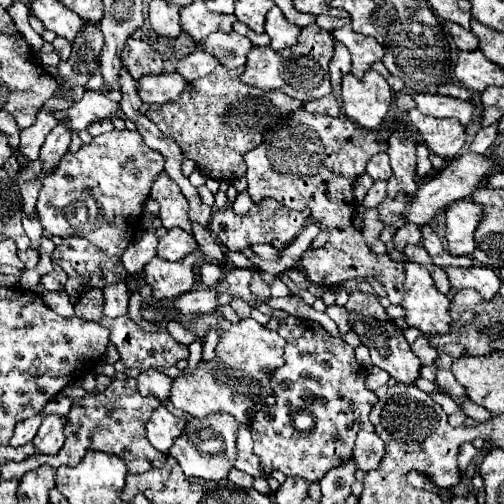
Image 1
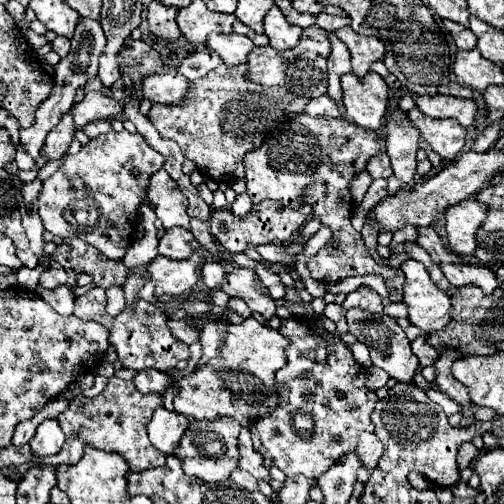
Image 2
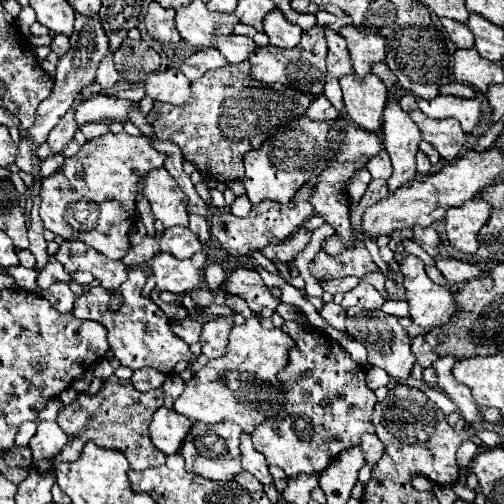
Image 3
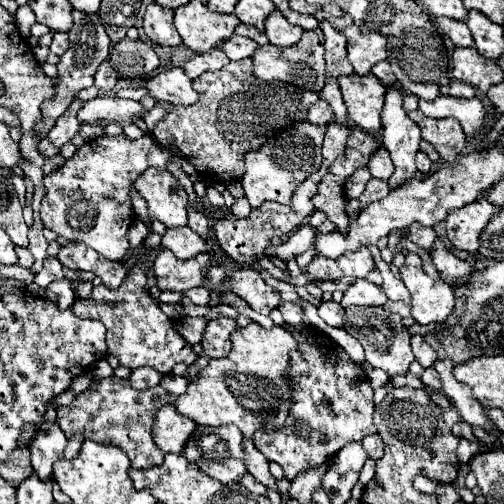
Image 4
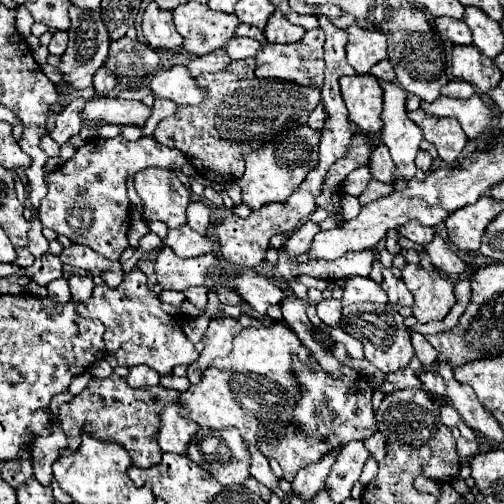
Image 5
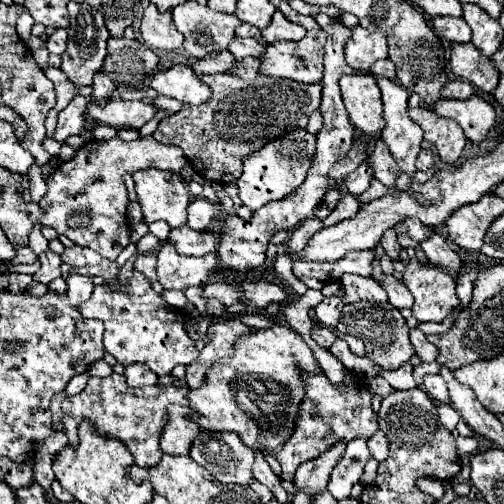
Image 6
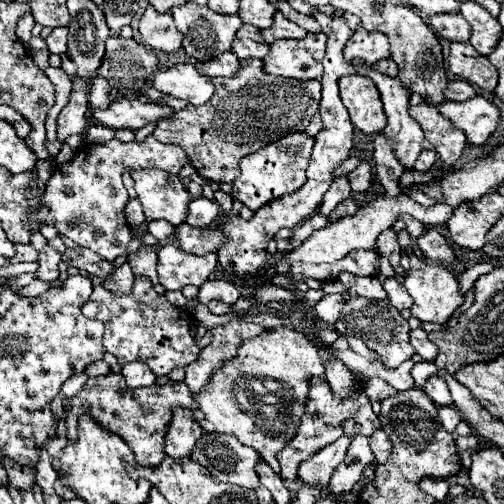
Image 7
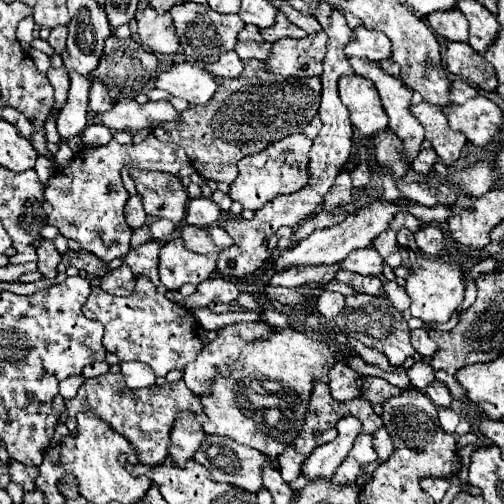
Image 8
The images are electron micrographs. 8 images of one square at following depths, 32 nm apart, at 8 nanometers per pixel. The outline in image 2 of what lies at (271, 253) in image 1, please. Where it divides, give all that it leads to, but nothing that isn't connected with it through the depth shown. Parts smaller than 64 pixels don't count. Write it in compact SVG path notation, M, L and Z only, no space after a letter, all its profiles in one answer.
M266 244L266 246L260 246L260 248L254 248L264 260L268 262L282 262L286 258L286 248L288 244L282 244L282 246L276 246L276 244Z

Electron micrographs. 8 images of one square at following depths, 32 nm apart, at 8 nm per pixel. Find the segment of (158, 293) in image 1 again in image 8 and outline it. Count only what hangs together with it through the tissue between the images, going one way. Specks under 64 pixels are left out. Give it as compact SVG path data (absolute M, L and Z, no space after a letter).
M170 240L160 248L160 282L168 290L180 290L184 284L198 286L208 280L216 268L218 256L202 256L184 248L182 240Z

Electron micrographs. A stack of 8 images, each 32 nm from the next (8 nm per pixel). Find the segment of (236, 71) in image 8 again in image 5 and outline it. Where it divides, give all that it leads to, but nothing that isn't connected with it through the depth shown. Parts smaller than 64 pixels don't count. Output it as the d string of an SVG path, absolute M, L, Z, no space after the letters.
M216 50L216 52L210 52L208 56L192 58L186 64L186 68L188 72L192 72L194 78L198 78L202 72L218 72L218 70L224 70L228 64L230 64L230 56L224 50Z

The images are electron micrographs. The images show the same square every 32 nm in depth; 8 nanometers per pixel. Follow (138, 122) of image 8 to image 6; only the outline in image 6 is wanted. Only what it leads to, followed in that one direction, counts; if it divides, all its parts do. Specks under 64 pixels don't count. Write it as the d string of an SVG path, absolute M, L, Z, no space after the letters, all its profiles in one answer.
M108 100L104 104L90 102L84 118L98 122L98 124L108 124L116 128L142 128L152 116L156 114L156 108L152 104L144 102L126 102L126 100Z

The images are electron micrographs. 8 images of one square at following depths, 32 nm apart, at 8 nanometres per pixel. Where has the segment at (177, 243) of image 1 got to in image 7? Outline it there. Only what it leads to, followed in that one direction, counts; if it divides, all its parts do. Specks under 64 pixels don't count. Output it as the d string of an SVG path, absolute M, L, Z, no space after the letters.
M180 224L172 236L178 242L180 250L196 256L218 252L218 248L226 242L226 236L220 230L192 228L188 224Z

